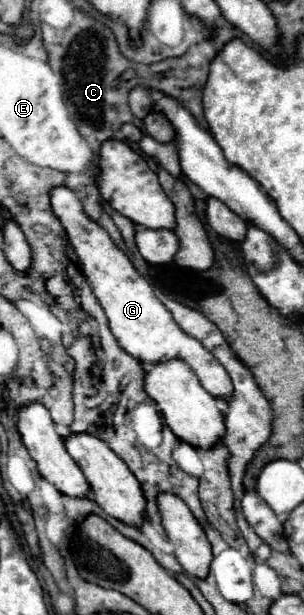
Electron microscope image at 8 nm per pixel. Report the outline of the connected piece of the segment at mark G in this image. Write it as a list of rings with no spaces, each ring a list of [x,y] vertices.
[[[55,188],[51,192],[51,206],[53,206],[53,212],[59,216],[71,240],[73,252],[77,254],[83,266],[83,274],[89,280],[99,304],[103,306],[111,332],[117,338],[117,342],[123,346],[123,350],[147,364],[159,364],[159,362],[179,358],[195,370],[201,386],[211,396],[229,400],[233,396],[233,384],[227,370],[219,364],[219,360],[215,360],[211,352],[207,352],[199,344],[199,340],[187,336],[175,324],[171,312],[155,296],[151,284],[137,272],[137,268],[131,264],[127,254],[115,246],[111,236],[83,212],[77,196],[69,188]]]

